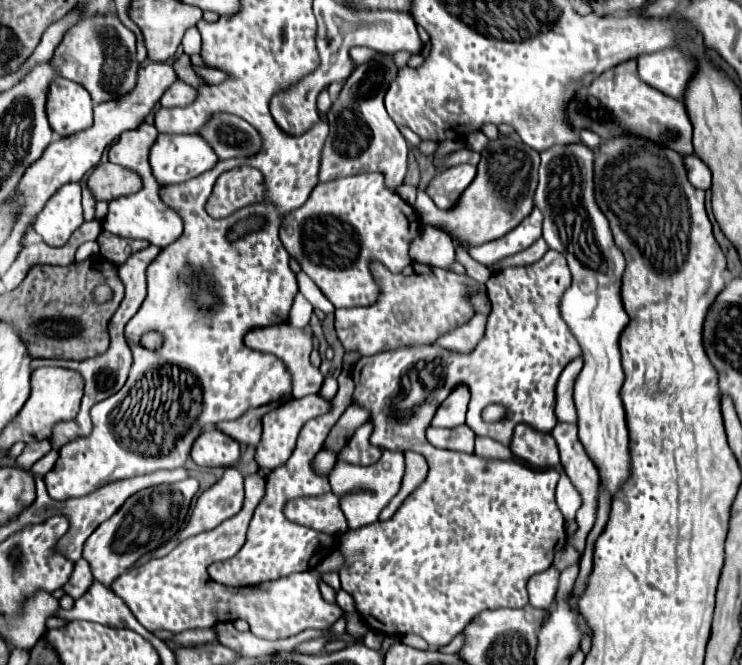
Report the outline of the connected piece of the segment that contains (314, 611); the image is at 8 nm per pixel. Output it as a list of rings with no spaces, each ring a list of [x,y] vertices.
[[[259,473],[245,477],[245,503],[237,515],[229,517],[211,531],[203,531],[195,537],[181,541],[169,555],[161,559],[151,559],[141,567],[129,569],[127,573],[123,573],[123,577],[117,577],[111,583],[111,589],[129,605],[139,623],[149,631],[167,629],[171,633],[181,633],[185,629],[213,627],[221,621],[245,619],[253,635],[277,641],[293,637],[305,629],[321,631],[331,627],[343,615],[343,611],[337,603],[327,603],[321,597],[319,582],[323,573],[317,569],[237,589],[219,585],[209,577],[207,567],[213,561],[233,557],[241,549],[247,525],[251,521],[251,513],[255,511],[263,495],[265,479]]]

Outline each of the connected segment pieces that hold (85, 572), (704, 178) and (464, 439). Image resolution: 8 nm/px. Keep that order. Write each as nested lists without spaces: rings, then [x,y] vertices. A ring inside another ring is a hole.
[[[79,559],[73,565],[73,573],[71,573],[69,581],[63,585],[63,591],[67,595],[71,595],[73,599],[77,599],[77,597],[81,597],[89,589],[91,581],[93,581],[93,575],[91,575],[91,569],[89,569],[87,561]]]
[[[685,155],[683,163],[687,169],[687,179],[691,181],[693,187],[697,187],[697,189],[709,189],[711,187],[709,167],[697,155]]]
[[[459,425],[459,427],[453,427],[453,429],[429,427],[429,429],[427,429],[427,439],[429,439],[431,445],[435,445],[435,447],[439,447],[439,449],[473,453],[475,433],[473,433],[467,425]]]

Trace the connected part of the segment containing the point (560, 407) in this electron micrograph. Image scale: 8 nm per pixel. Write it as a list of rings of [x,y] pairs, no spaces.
[[[575,357],[561,373],[559,381],[557,381],[557,407],[555,407],[555,415],[559,421],[563,423],[577,423],[577,413],[575,413],[575,405],[573,405],[573,383],[575,377],[579,375],[583,367],[583,359]]]

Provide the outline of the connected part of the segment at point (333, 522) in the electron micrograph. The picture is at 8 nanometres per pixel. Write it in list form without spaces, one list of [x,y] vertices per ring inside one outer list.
[[[335,493],[297,497],[285,505],[283,513],[289,521],[331,535],[341,535],[349,529],[347,519],[343,517],[343,511],[339,507],[339,497]]]

